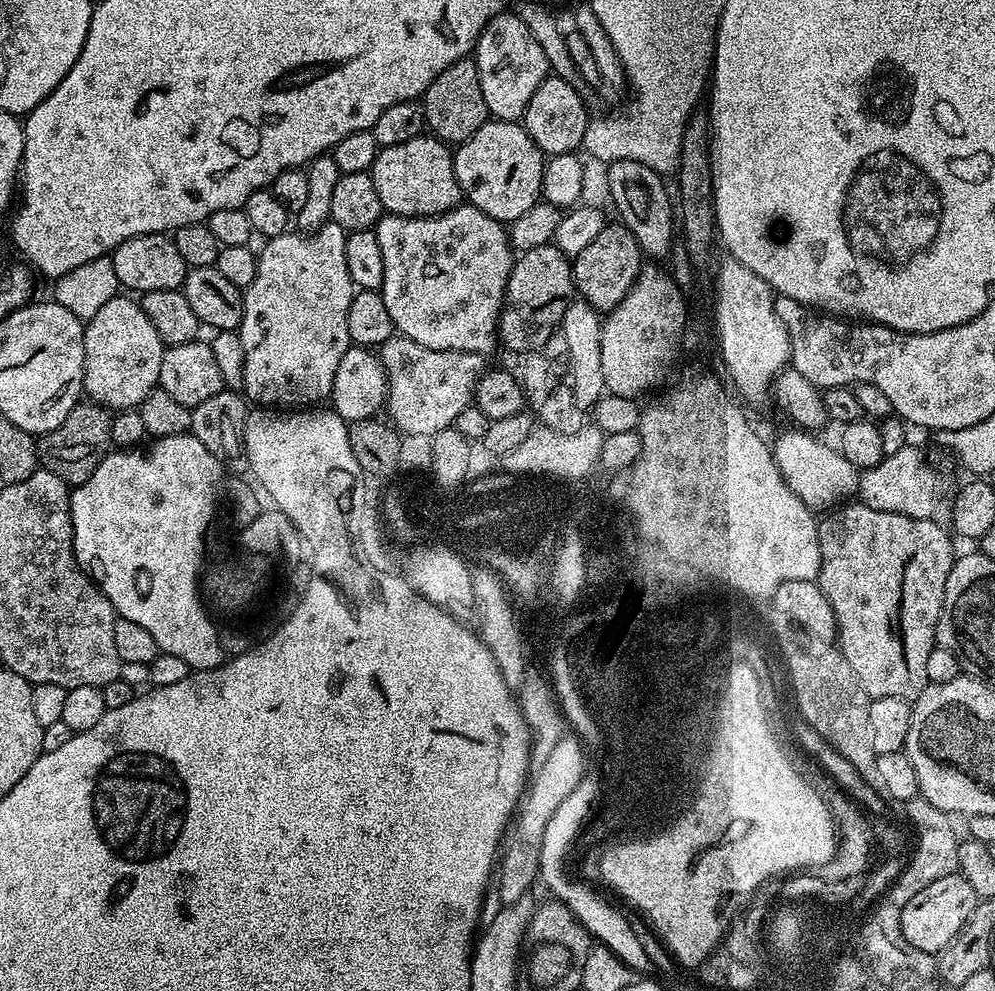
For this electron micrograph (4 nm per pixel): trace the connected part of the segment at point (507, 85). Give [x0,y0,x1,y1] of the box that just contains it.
[474,10,550,122]

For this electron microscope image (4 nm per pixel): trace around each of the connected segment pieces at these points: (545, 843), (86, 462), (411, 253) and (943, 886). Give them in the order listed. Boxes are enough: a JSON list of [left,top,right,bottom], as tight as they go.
[[538,760,652,974],[38,402,113,486],[374,202,514,357],[901,871,978,953]]

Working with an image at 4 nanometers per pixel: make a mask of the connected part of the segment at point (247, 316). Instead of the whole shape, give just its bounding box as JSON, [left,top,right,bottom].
[238,222,357,406]

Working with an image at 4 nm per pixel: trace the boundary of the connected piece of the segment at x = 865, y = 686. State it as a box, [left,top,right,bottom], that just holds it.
[816,502,954,702]

